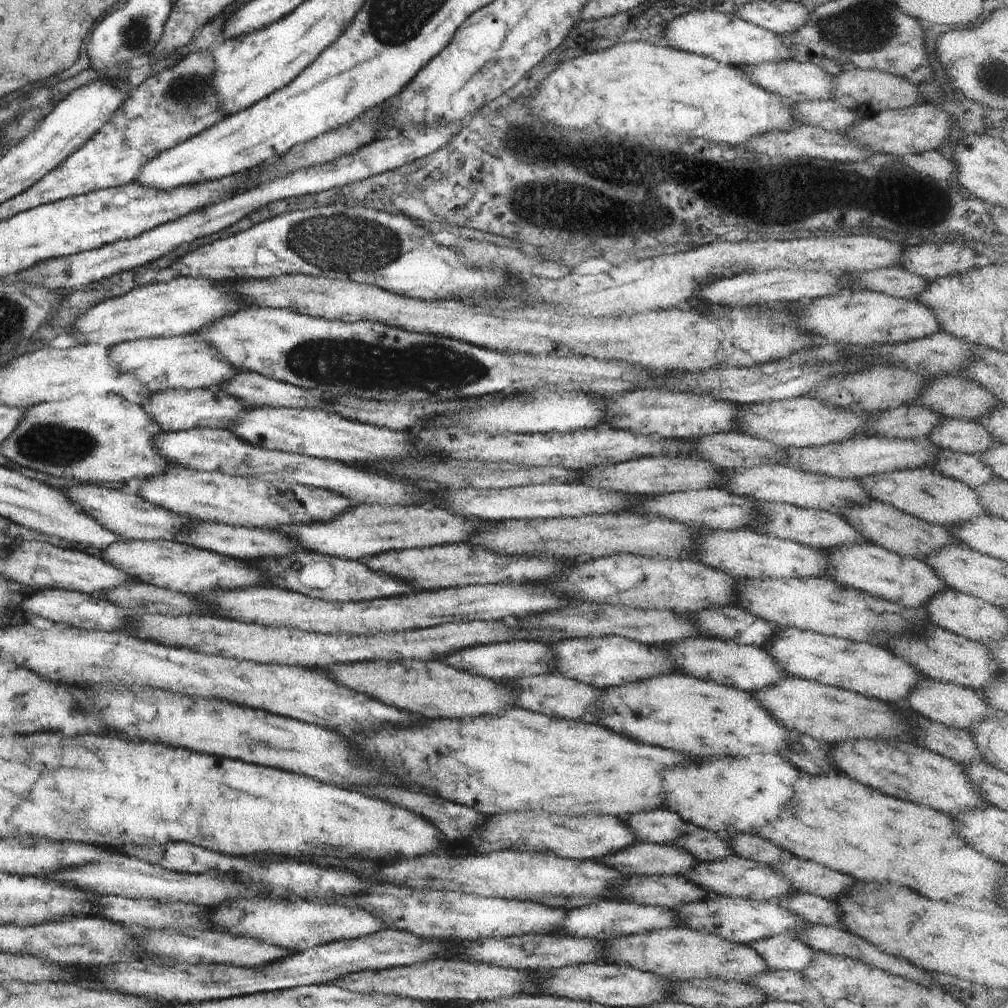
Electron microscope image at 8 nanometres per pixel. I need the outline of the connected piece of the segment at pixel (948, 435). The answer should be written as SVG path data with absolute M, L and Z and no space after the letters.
M945 417L936 425L930 440L940 449L950 449L955 453L966 453L983 457L984 452L997 442L987 431L984 421L951 419Z

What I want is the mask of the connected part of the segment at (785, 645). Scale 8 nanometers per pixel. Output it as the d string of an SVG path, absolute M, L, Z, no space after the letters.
M783 628L769 649L788 675L852 691L883 703L904 701L921 676L915 668L880 645L823 635L808 629Z

